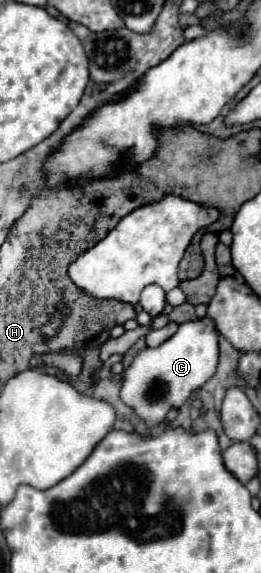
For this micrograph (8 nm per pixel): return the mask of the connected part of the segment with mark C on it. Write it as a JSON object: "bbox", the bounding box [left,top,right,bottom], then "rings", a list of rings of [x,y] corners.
{"bbox":[120,319,218,429],"rings":[[[204,319],[186,321],[176,335],[158,347],[142,349],[122,373],[120,399],[146,423],[148,429],[160,425],[170,409],[182,407],[214,373],[218,365],[218,331],[214,323]]]}

